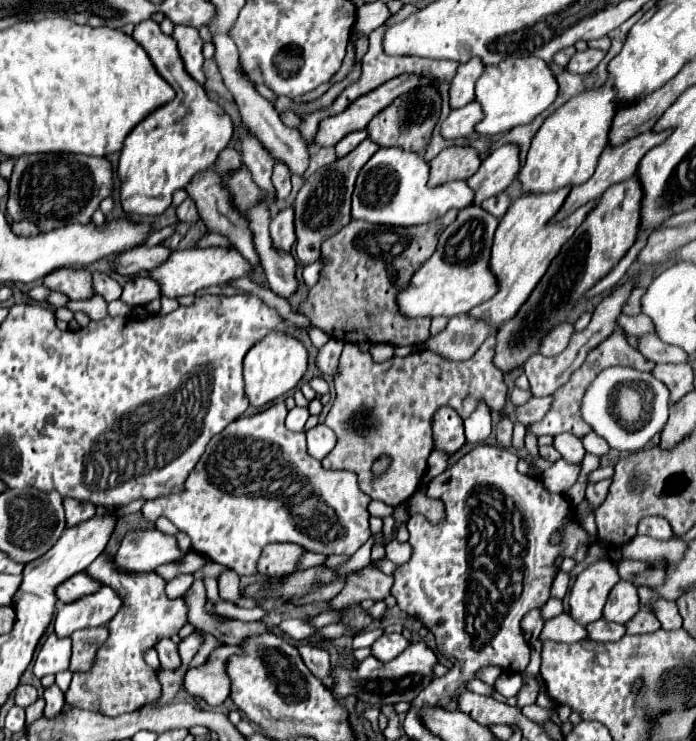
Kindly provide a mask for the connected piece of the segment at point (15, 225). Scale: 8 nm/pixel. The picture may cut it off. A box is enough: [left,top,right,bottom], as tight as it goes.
[10,220,38,236]

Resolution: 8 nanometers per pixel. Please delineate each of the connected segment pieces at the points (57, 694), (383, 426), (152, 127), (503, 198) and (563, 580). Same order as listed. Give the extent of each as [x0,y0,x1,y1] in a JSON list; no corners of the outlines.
[[44,684,64,718],[322,336,508,506],[116,20,234,216],[480,194,512,218],[550,572,568,600]]

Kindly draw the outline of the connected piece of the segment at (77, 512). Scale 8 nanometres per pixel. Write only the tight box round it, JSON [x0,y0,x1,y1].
[64,498,96,526]

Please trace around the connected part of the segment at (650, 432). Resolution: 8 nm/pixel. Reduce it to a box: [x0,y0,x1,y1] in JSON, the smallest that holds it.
[580,366,668,452]

